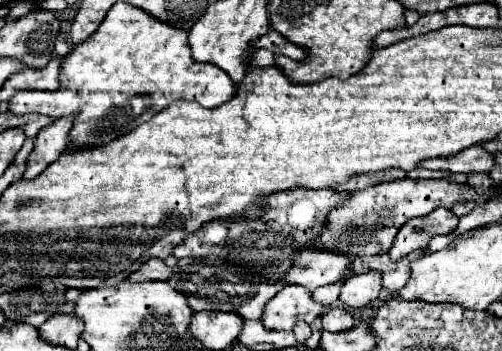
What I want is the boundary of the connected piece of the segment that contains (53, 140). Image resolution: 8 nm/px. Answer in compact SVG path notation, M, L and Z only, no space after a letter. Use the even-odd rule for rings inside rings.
M72 116L58 118L52 126L46 126L38 132L32 154L28 156L28 166L24 178L36 178L46 166L50 166L62 150L68 146L68 132L72 130Z

